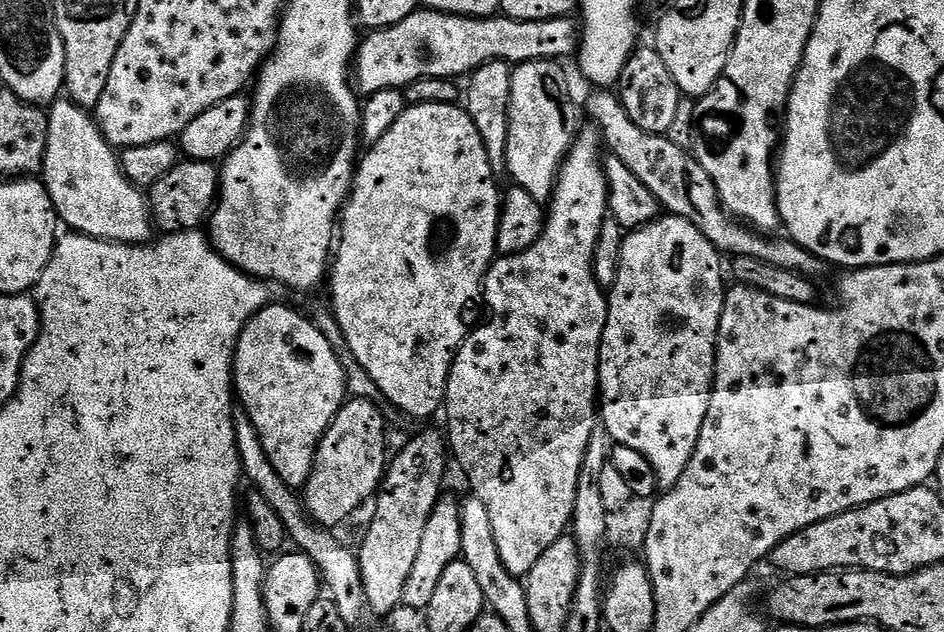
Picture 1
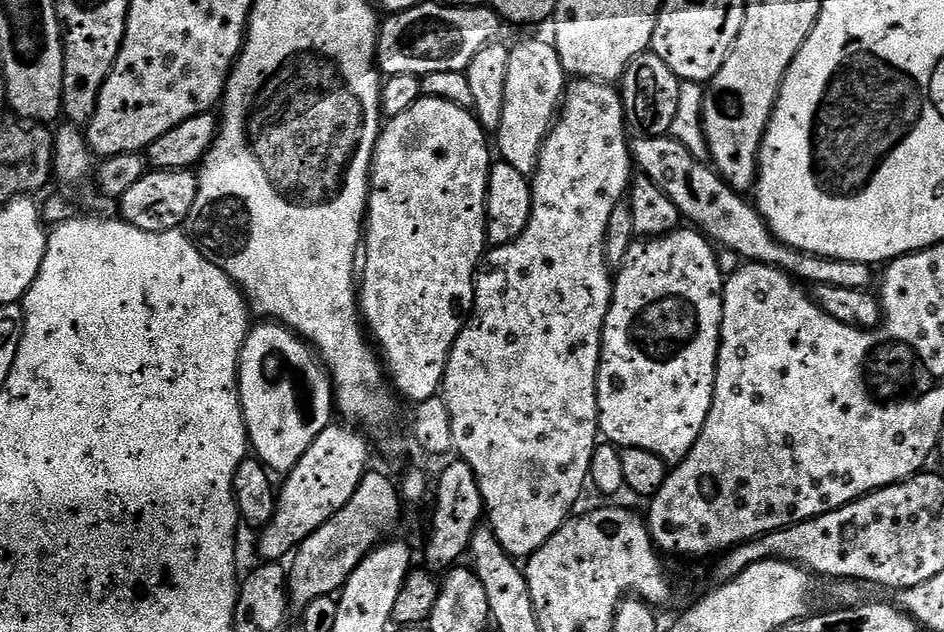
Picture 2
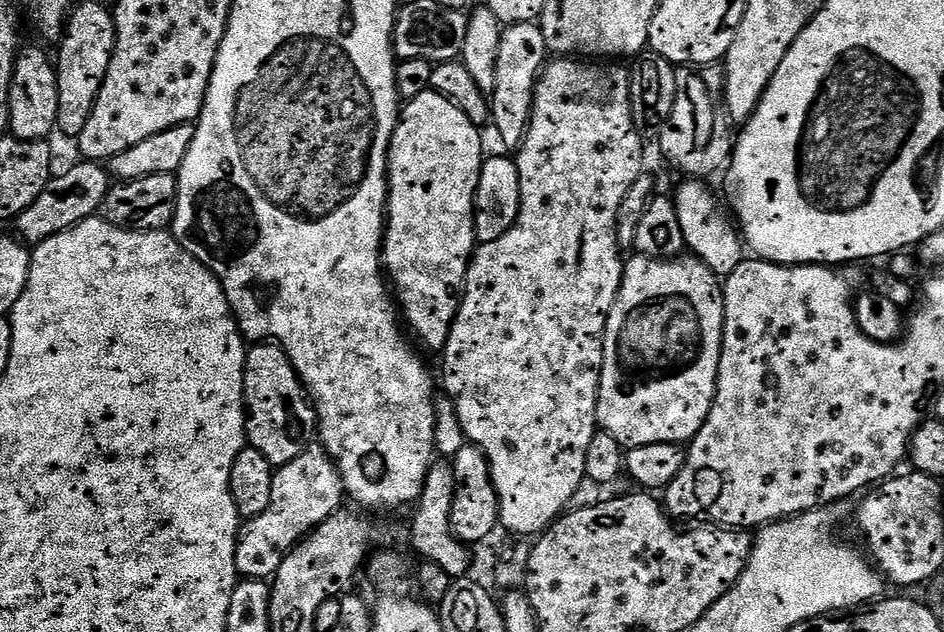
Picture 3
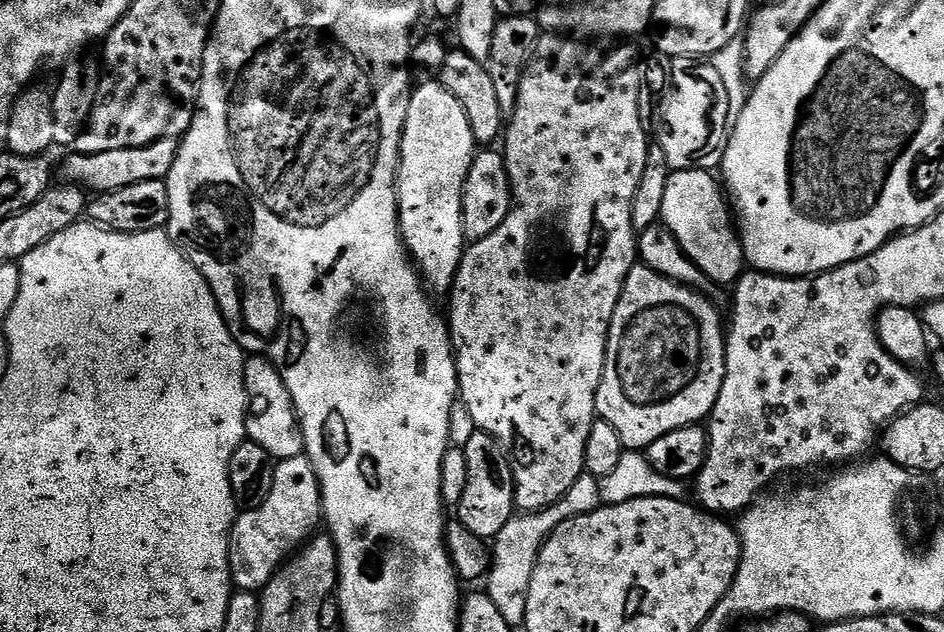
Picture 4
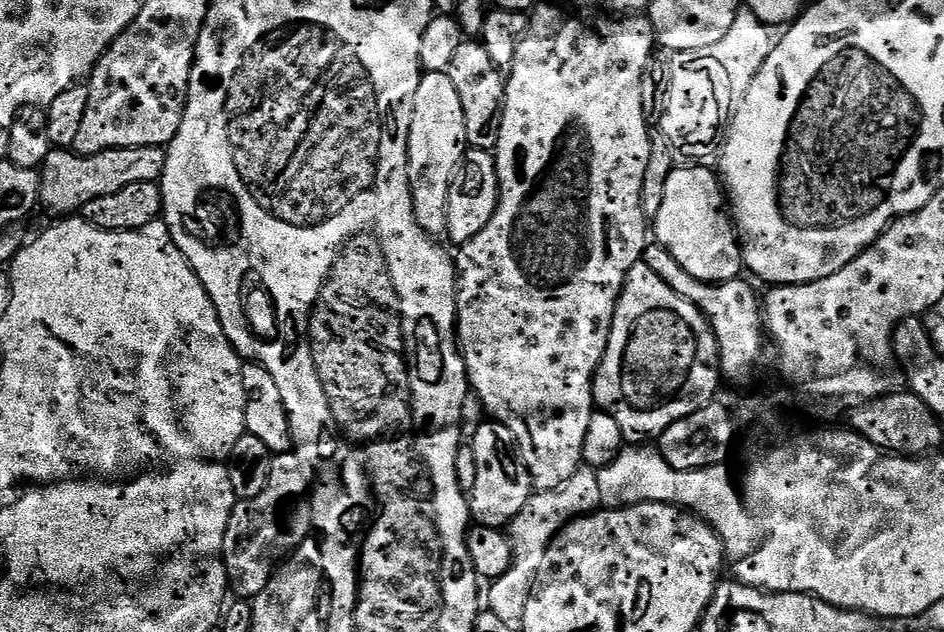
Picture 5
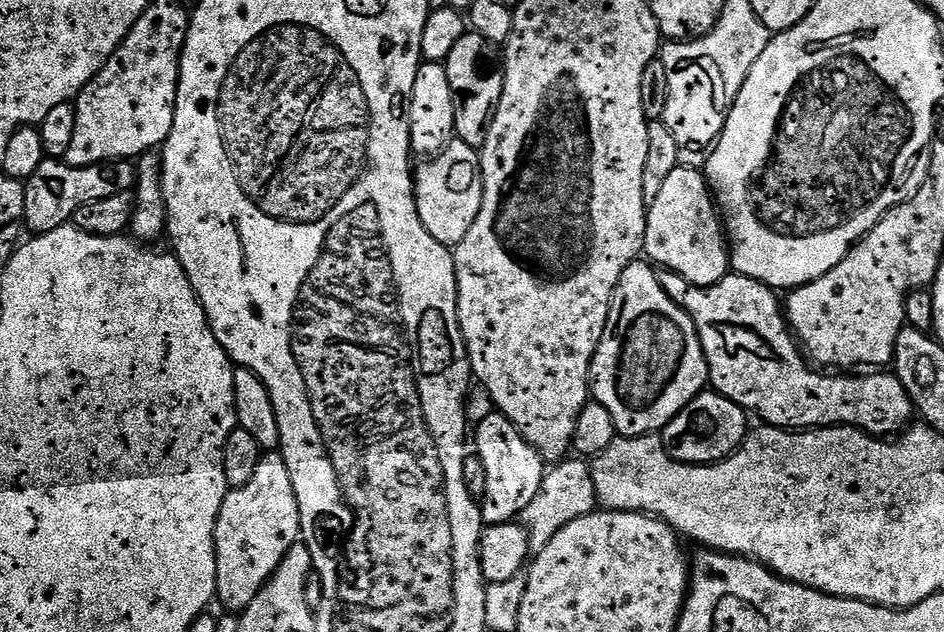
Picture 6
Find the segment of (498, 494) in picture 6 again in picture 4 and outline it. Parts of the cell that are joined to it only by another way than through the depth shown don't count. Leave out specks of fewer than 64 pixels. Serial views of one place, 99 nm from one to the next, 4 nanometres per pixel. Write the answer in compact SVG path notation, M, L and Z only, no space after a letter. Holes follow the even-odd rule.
M479 430L475 431L469 444L462 448L462 454L464 454L464 493L460 496L458 523L466 526L466 530L470 530L470 534L480 536L485 542L488 542L498 535L517 511L516 484L512 481L512 472L500 451L499 444L490 434Z

